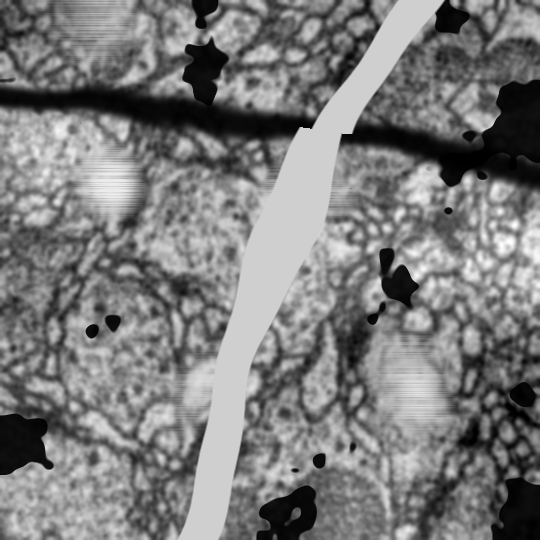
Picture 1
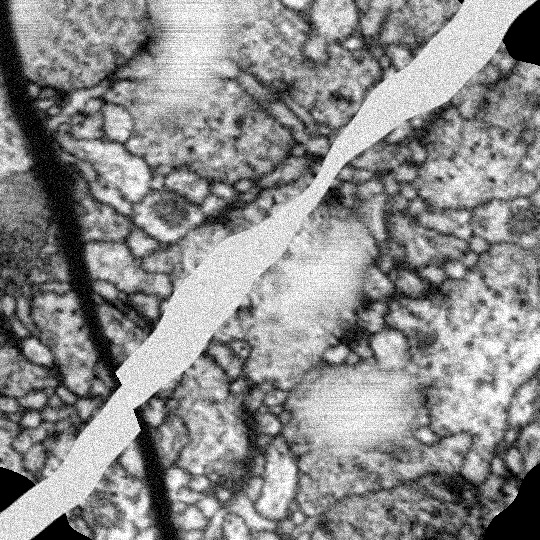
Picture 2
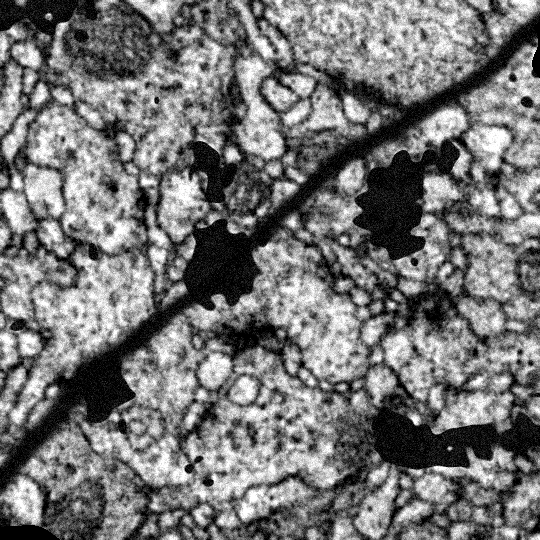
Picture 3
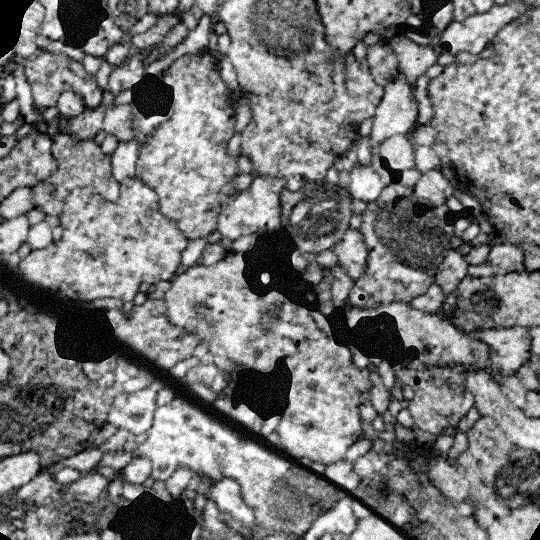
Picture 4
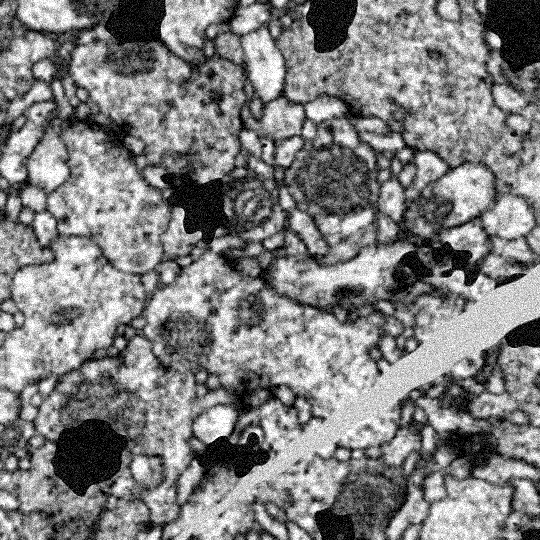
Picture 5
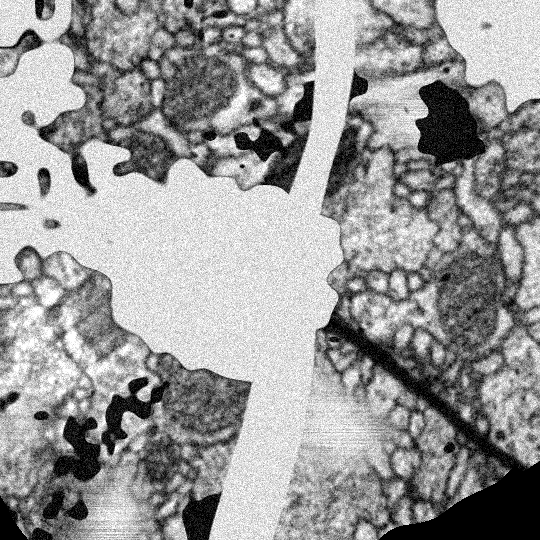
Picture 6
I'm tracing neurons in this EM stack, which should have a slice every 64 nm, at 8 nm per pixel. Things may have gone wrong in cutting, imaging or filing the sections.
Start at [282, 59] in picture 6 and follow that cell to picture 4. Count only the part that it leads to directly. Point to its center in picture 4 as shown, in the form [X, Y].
[504, 258]

